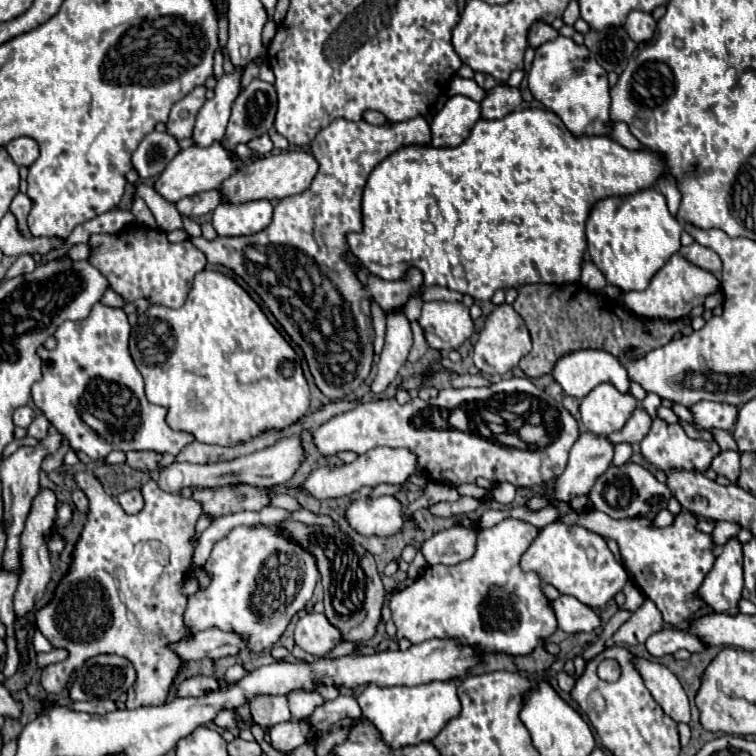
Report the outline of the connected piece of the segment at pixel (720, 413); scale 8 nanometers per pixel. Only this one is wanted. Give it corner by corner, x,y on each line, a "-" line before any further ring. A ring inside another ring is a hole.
700,401
690,411
692,411
692,425
696,431
712,431
712,429
730,431
738,415
736,407
728,407
724,403
712,403
712,401

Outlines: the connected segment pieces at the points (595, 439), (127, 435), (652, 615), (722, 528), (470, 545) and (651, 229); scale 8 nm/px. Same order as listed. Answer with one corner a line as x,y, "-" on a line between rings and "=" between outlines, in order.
582,433
578,437
578,441
574,443
572,451
570,451
570,459
568,459
568,467
564,469
564,473
560,475
560,479
556,481
554,489
542,497
534,497
528,501
530,509
542,509
546,505
550,505
552,499
560,499
560,501
570,501
576,495
588,495
588,491
592,489
592,483
596,481
596,475
602,475
610,463
612,463
612,455
614,455
614,443
610,443
606,437
602,435
594,435
594,433
=
96,303
84,321
66,321
58,327
58,345
52,351
40,349
42,379
32,387
32,399
42,409
52,425
68,439
74,451
86,453
90,459
104,459
110,451
156,451
156,453
180,453
180,449
192,443
192,435
178,433
166,423
166,407
152,405
144,395
144,379
132,363
128,351
130,323
122,309
112,309
=
644,599
644,603
632,613
632,617
622,623
622,627
614,633
614,643
626,643
626,645
640,645
644,643
652,633
662,631
664,627
662,613
654,605
652,599
=
716,523
716,529
714,529
714,539
716,539
716,547
722,547
724,545
724,539
732,537
732,535
738,535
740,533
740,525
738,523
=
450,527
434,537
430,537
422,545
422,553
428,565
456,565
474,555
476,549
476,531
466,527
=
658,189
638,191
628,197
608,197
596,203
586,223
588,253
610,285
622,291
644,291
654,273
680,251
682,223
670,215

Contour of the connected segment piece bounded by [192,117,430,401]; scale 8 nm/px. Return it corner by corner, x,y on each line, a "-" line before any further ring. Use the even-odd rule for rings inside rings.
414,117
402,123
384,123
380,127
370,125
366,121
354,123
346,119
334,119
308,145
310,153
314,155
320,167
316,177
312,179
312,185
300,195
284,197
274,207
272,223
264,231
256,235
248,235
248,237
218,237
214,241
206,241
204,237
192,239
192,243
208,257
210,263
232,269
240,279
244,279
260,295
260,299
266,303
266,307
282,325
282,329
288,333
288,337
302,349
316,387
332,401
346,399
370,375
372,359
374,359
374,349
372,349
374,329
372,329
370,303
372,301
378,303
380,309
386,313
400,311
408,299
420,293
420,287
424,285
424,277
420,269
416,267
410,267
404,273
404,277
396,281
386,281
368,273
368,281
362,283
356,277
356,267
362,267
362,263
352,255
346,243
348,233
362,231
360,203
362,203
362,189
366,185
368,175
388,155
408,145
422,145
422,147
430,145
428,121
424,117

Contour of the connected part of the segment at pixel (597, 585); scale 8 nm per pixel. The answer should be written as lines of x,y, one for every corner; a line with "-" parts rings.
550,523
540,529
538,537
532,541
528,551
520,559
522,571
534,571
544,583
550,583
560,593
572,595
592,609
604,607
628,581
624,567
614,559
606,541
578,525

